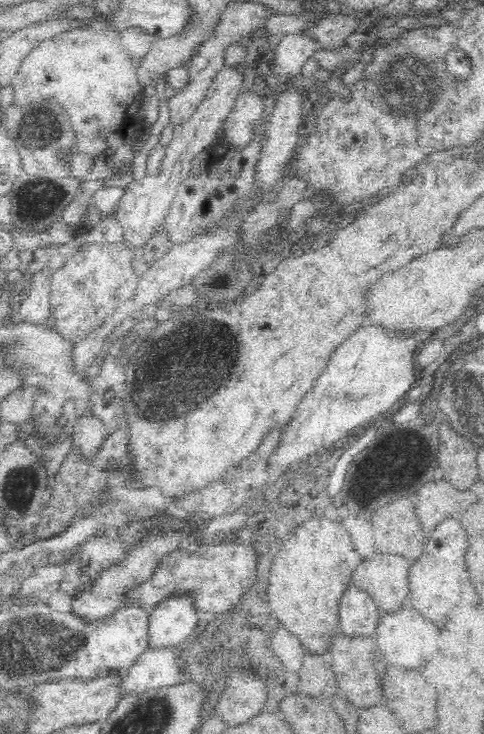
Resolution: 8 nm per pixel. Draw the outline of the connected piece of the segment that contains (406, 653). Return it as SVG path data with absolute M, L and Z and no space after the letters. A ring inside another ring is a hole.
M412 608L386 612L378 618L378 626L376 626L376 642L380 646L380 652L386 656L386 660L392 664L410 666L410 668L424 666L424 660L428 660L430 654L436 652L436 646L440 640L438 636L440 636L438 628ZM426 652L428 652L428 656L426 656Z

